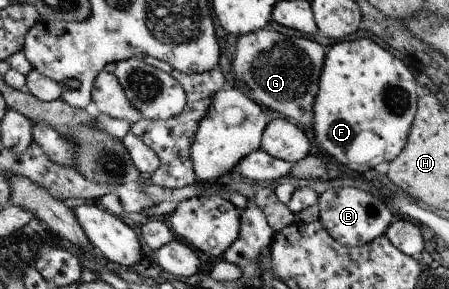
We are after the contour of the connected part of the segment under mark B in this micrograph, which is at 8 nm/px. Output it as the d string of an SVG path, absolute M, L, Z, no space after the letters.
M355 187L330 188L319 195L318 198L320 223L331 235L331 238L343 246L363 246L373 242L377 236L386 234L389 224L395 216L391 206L381 197L374 197L369 191Z

